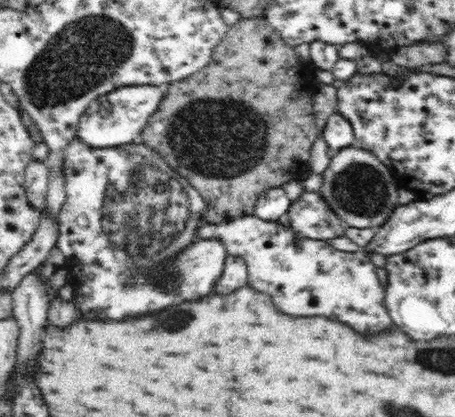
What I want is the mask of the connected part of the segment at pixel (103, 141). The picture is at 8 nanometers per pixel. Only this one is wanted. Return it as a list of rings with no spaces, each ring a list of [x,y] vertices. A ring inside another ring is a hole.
[[[133,85],[117,88],[116,91],[98,96],[92,100],[87,112],[77,124],[77,137],[93,148],[116,148],[138,141],[149,117],[159,108],[165,96],[162,85]]]

